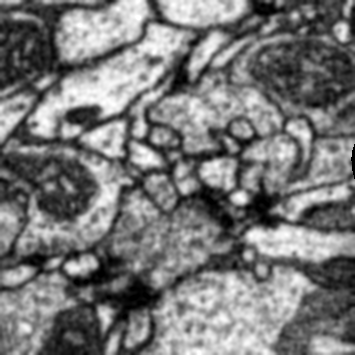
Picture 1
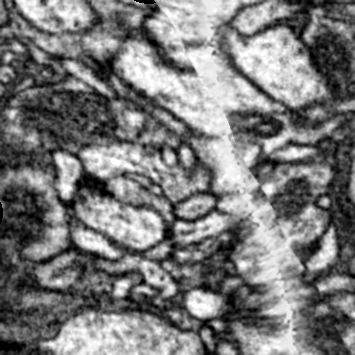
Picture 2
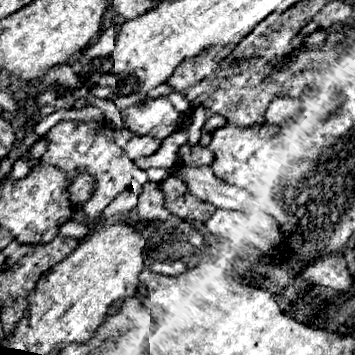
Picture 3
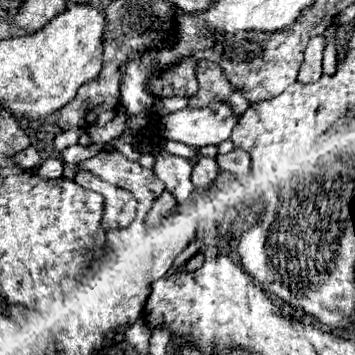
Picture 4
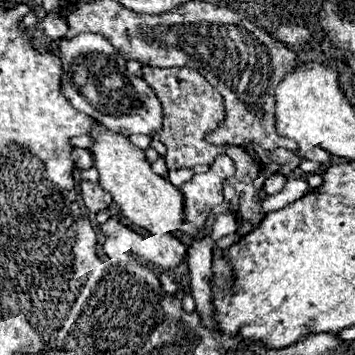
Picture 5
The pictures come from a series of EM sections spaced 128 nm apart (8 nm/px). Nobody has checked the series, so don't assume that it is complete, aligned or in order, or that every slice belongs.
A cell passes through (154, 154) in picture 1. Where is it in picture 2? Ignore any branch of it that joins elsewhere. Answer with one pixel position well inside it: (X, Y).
(181, 234)

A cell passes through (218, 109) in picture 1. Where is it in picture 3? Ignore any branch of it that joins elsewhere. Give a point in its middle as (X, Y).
(281, 107)

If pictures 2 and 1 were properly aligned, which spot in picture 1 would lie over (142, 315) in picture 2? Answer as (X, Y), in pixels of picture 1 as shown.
(224, 266)

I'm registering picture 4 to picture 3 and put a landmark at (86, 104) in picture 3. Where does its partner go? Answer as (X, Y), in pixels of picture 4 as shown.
(105, 127)

